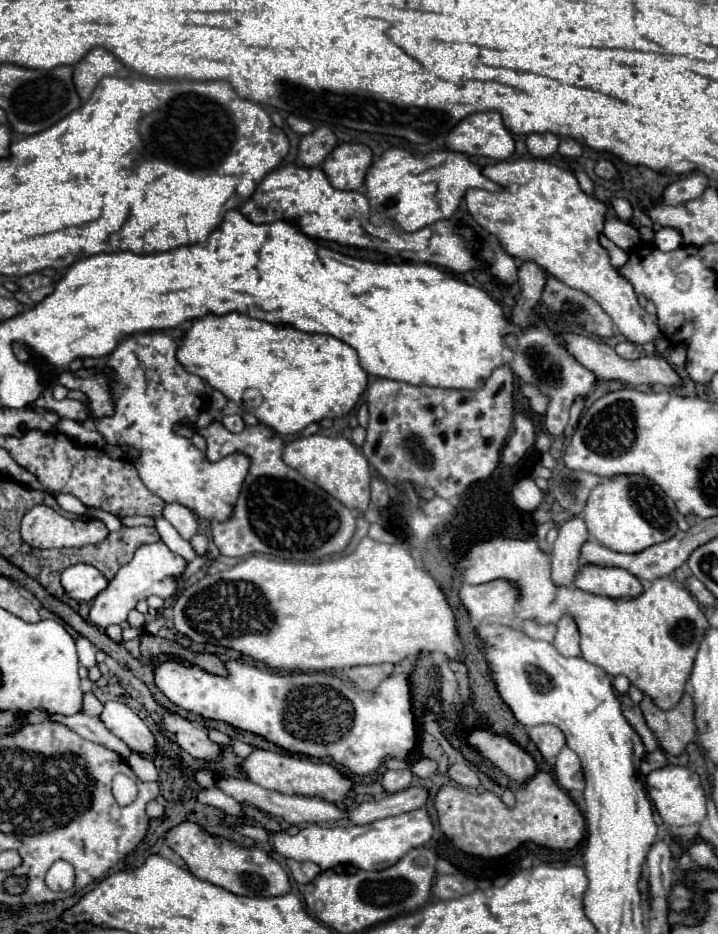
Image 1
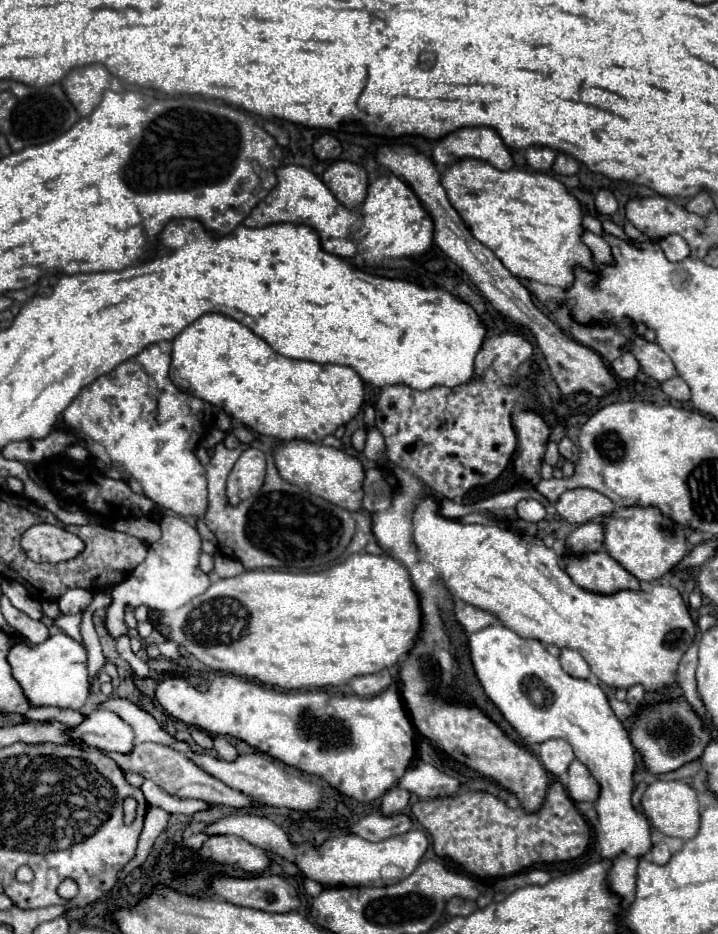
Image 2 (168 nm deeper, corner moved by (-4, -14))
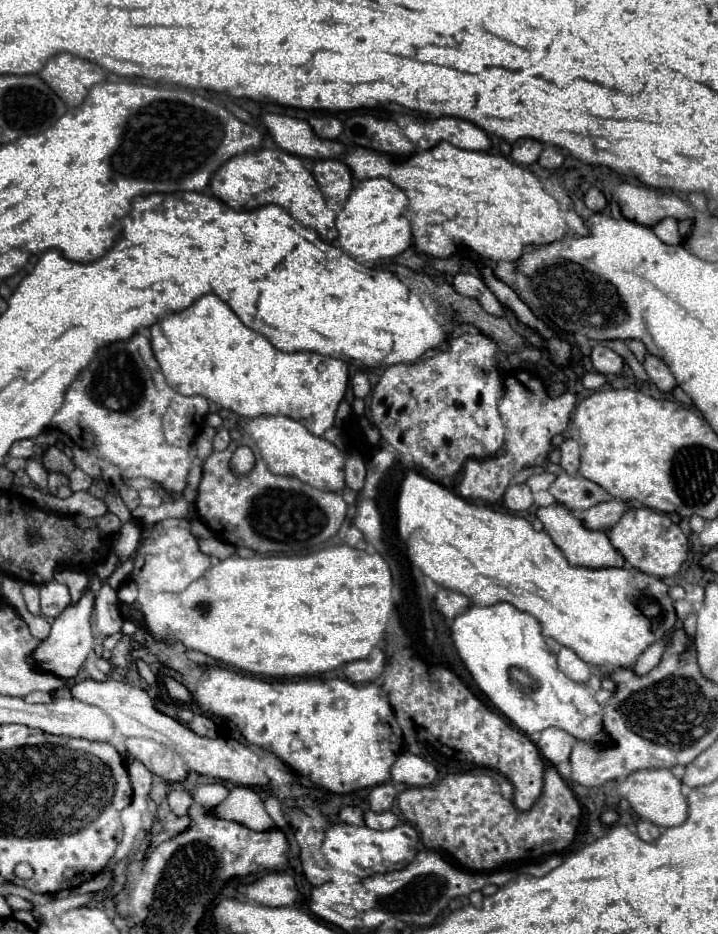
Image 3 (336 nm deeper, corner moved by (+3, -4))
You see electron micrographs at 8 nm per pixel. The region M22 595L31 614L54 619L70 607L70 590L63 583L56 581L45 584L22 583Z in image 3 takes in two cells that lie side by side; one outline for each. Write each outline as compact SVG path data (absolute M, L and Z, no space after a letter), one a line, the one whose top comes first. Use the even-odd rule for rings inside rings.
M56 581L40 585L40 610L42 616L54 619L63 613L65 608L70 607L70 590L63 583Z
M22 583L22 595L31 614L42 615L40 610L40 585Z

